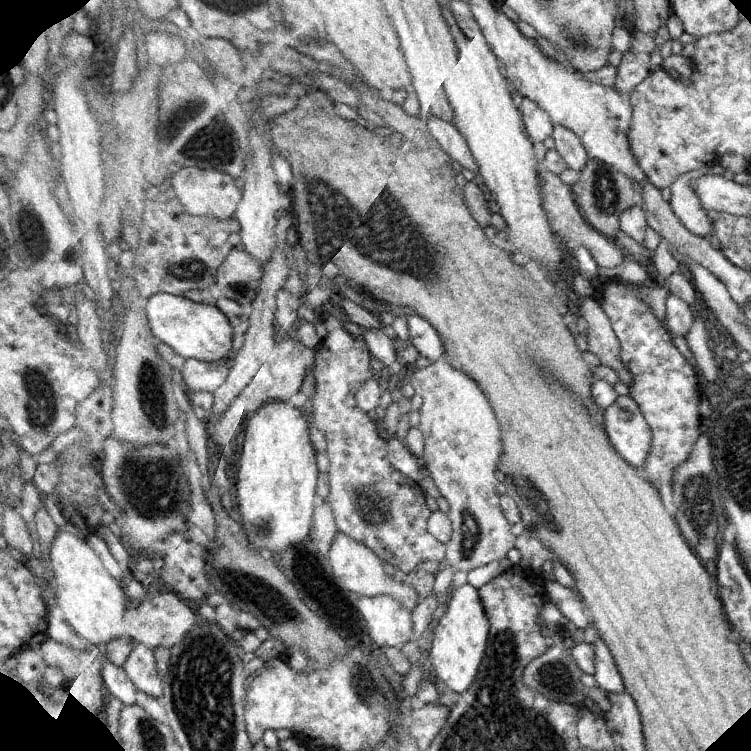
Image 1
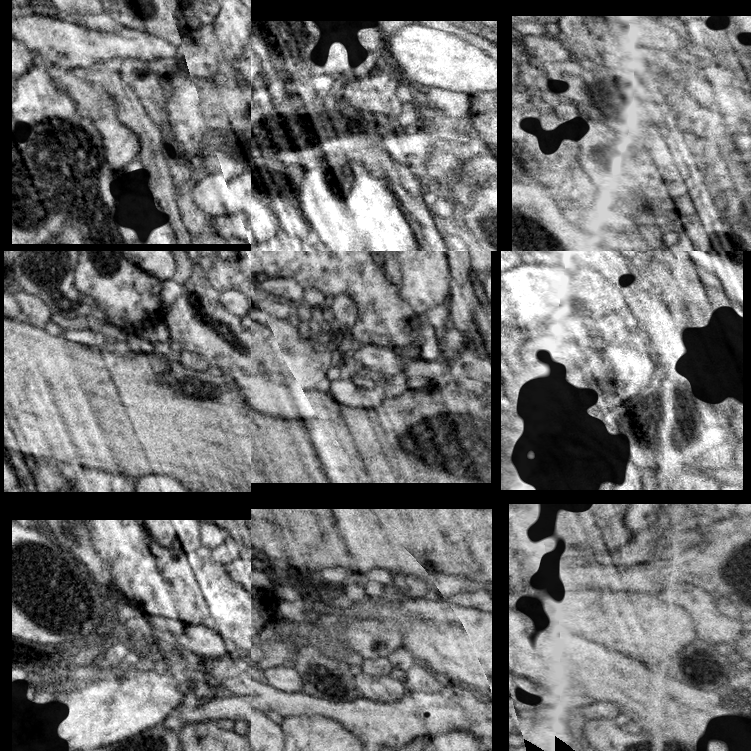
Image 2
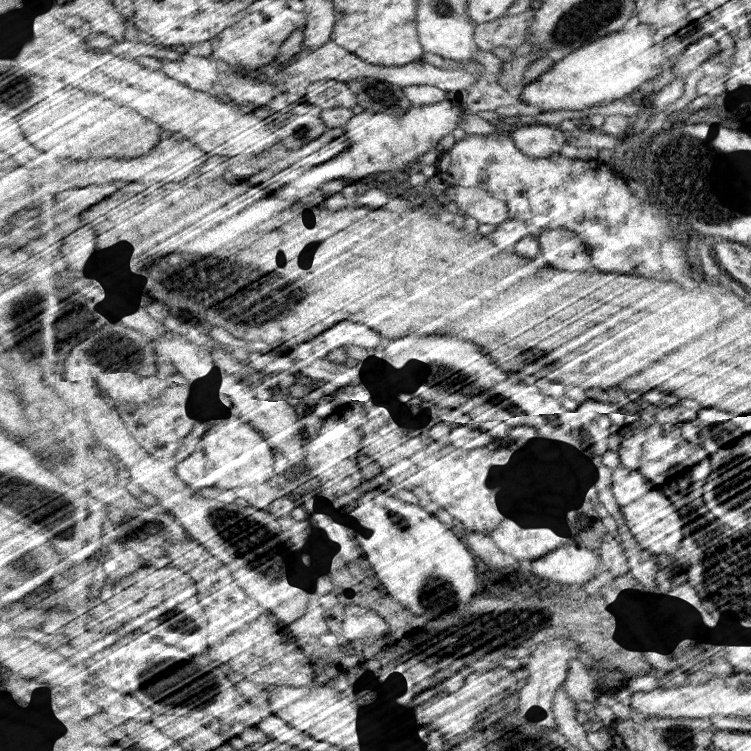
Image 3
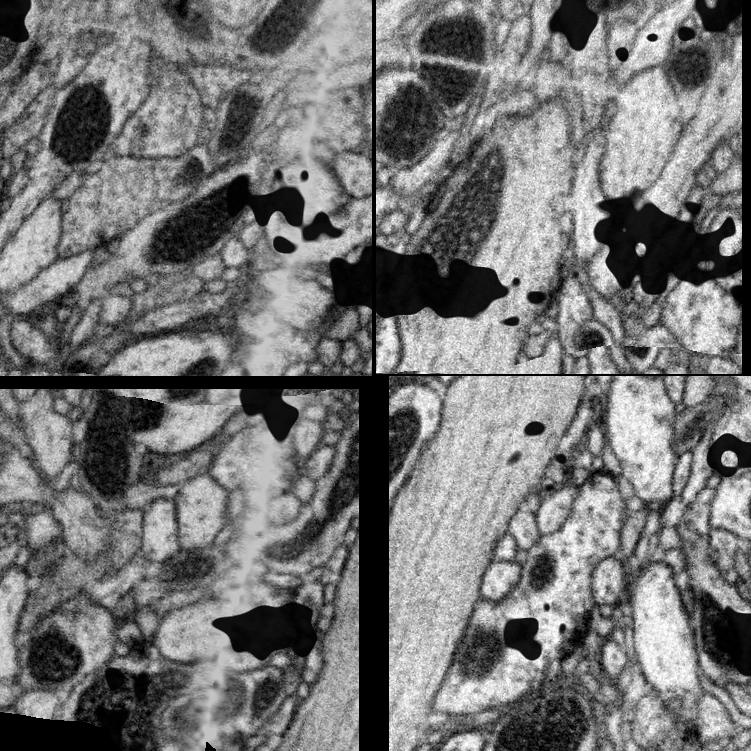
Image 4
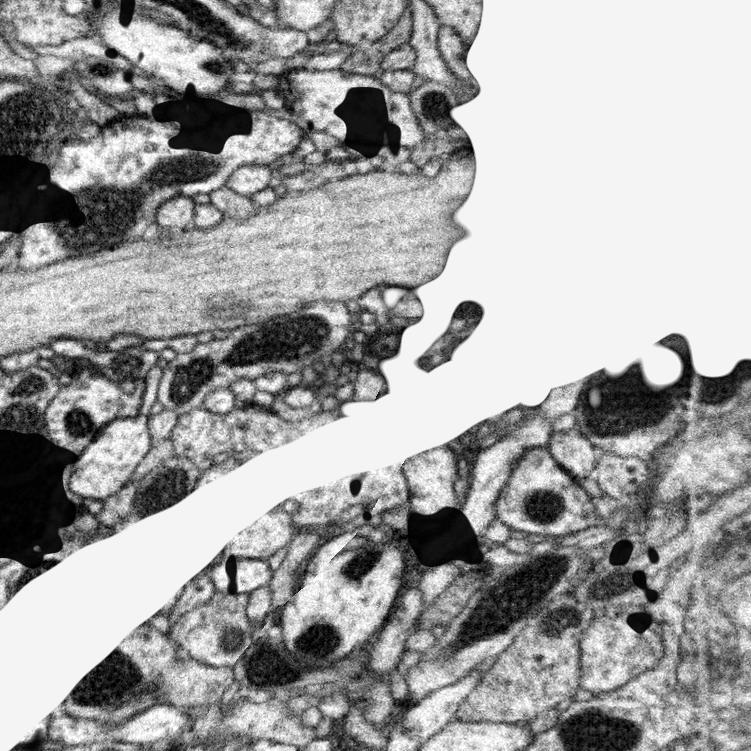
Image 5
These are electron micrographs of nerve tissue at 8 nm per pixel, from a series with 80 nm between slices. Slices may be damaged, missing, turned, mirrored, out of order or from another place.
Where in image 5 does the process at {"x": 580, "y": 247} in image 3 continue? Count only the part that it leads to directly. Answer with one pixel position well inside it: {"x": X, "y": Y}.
{"x": 177, "y": 213}

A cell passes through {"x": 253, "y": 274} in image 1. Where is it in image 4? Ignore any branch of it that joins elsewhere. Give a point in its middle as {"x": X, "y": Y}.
{"x": 358, "y": 175}

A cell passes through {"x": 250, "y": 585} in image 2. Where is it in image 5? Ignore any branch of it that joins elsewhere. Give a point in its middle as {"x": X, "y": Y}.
{"x": 246, "y": 180}

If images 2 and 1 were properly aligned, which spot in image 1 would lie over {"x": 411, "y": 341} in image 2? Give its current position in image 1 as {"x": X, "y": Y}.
{"x": 339, "y": 332}

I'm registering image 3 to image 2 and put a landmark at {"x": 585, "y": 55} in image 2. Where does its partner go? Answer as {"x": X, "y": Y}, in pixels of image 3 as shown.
{"x": 213, "y": 725}

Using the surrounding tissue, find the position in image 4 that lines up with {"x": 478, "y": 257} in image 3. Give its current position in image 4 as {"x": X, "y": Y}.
{"x": 509, "y": 500}

